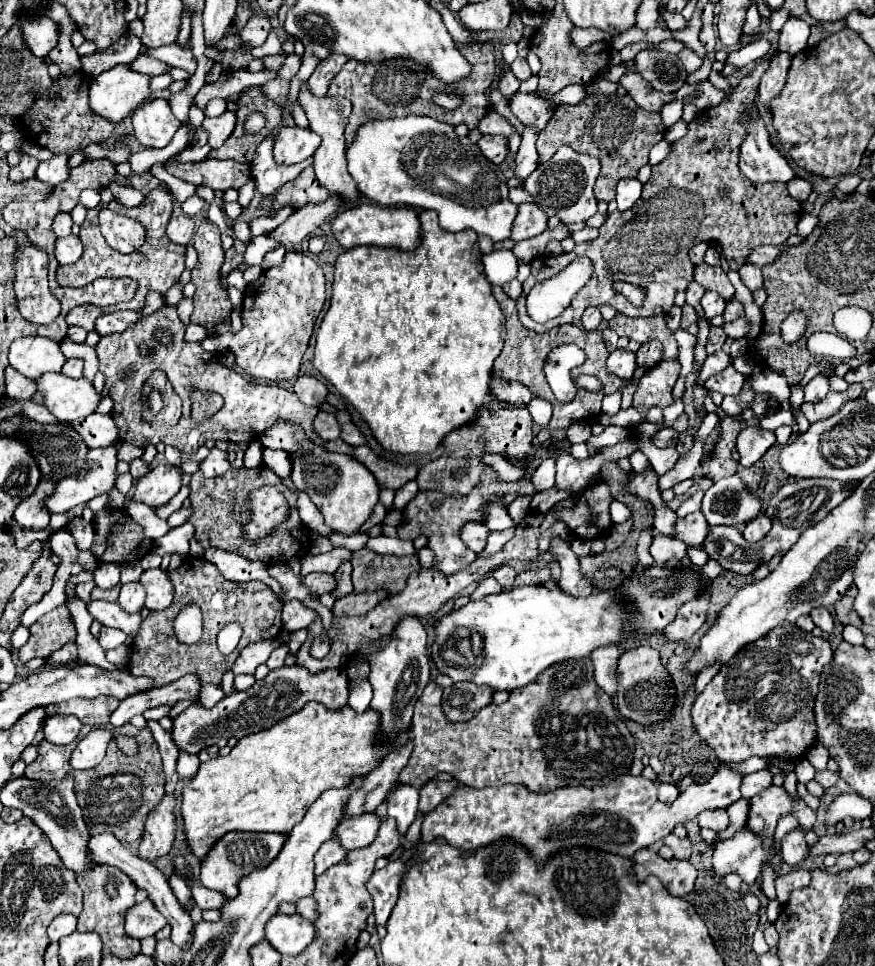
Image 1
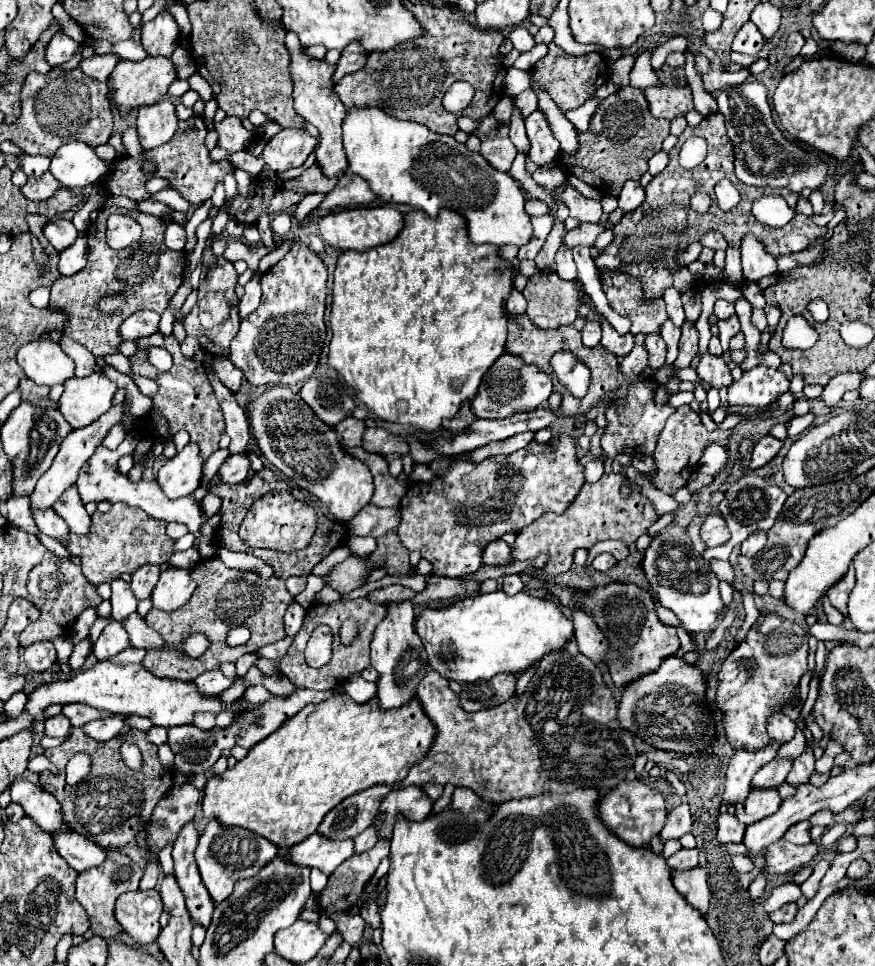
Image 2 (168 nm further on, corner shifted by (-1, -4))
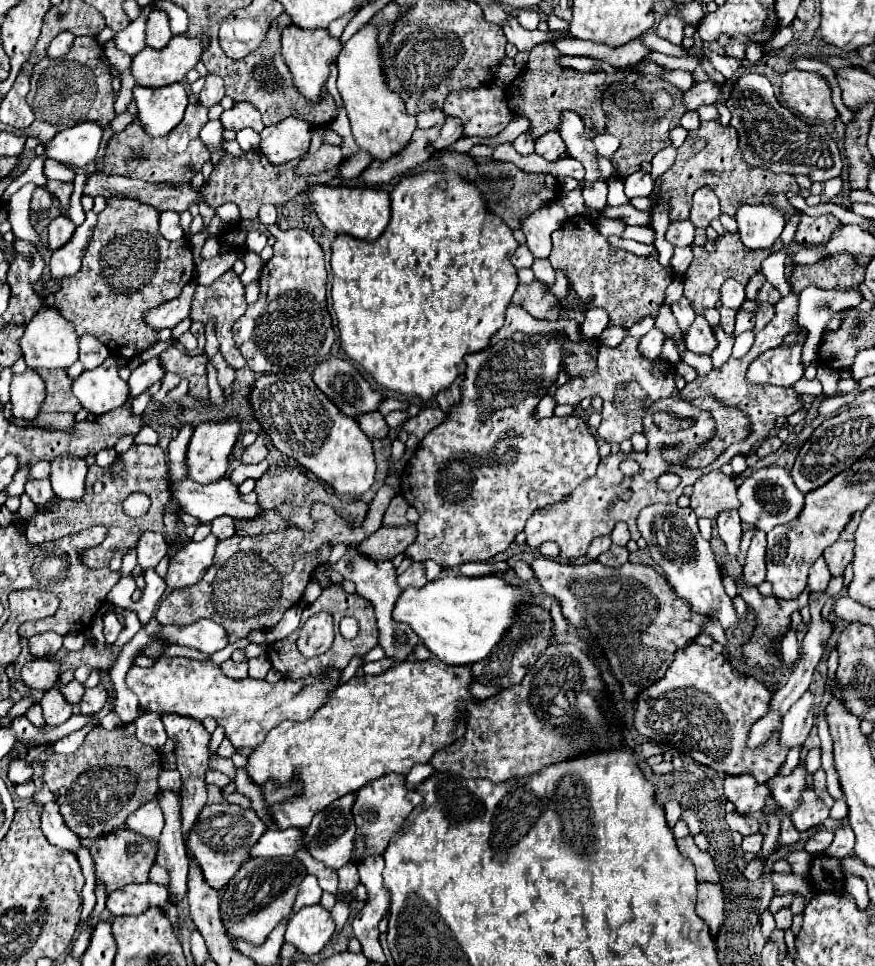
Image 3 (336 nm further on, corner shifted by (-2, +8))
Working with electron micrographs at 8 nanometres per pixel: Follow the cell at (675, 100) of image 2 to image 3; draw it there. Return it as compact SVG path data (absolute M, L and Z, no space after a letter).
M695 82L693 88L683 92L683 106L687 110L697 110L703 104L715 104L717 94L719 88L713 82Z

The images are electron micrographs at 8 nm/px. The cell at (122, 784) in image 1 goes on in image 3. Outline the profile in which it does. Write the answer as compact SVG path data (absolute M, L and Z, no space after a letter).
M129 722L113 732L97 726L73 754L51 754L43 762L43 780L55 794L55 802L69 828L79 838L95 840L121 828L139 804L147 804L157 796L157 778L161 770L161 754L139 742L135 736L135 722Z

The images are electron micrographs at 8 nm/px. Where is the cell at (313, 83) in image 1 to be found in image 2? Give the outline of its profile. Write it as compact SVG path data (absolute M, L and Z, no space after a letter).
M358 40L354 44L348 44L346 50L342 52L342 58L338 60L338 70L334 74L334 82L338 82L342 76L358 72L360 68L364 68L368 58L368 52L362 48L362 44L358 44Z

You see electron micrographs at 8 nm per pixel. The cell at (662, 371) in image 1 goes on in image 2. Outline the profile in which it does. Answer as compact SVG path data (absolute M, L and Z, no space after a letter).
M688 320L682 326L682 338L680 338L680 354L676 360L678 368L690 366L692 358L698 354L698 330Z

